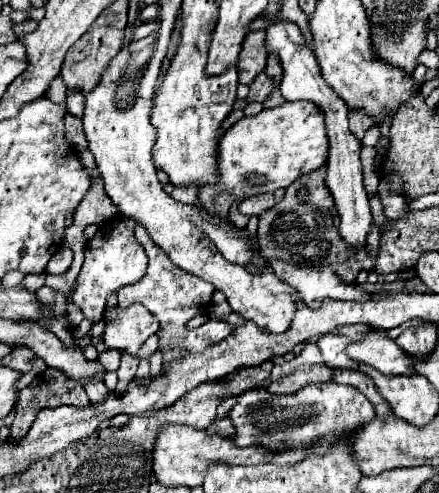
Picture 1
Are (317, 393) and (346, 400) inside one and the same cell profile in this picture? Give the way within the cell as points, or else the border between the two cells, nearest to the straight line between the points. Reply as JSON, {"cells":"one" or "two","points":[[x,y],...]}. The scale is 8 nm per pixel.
{"cells":"one","points":[[322,398],[344,397]]}

